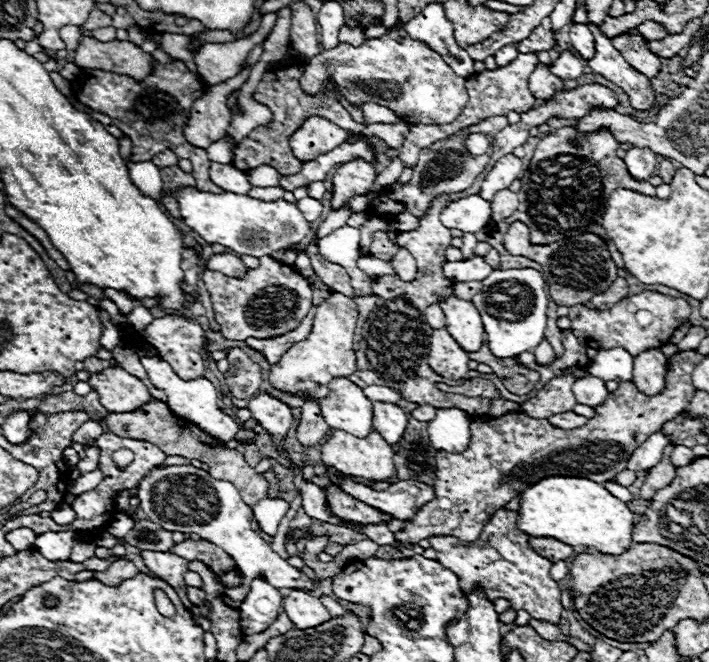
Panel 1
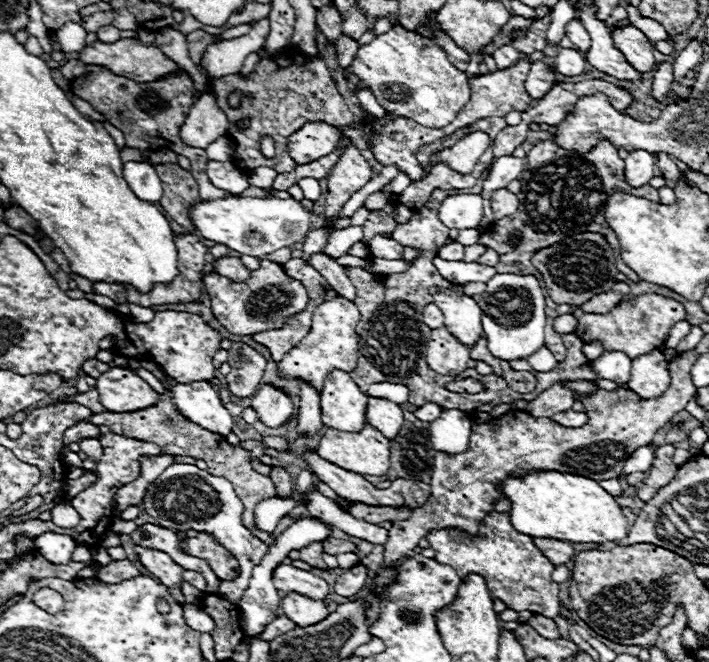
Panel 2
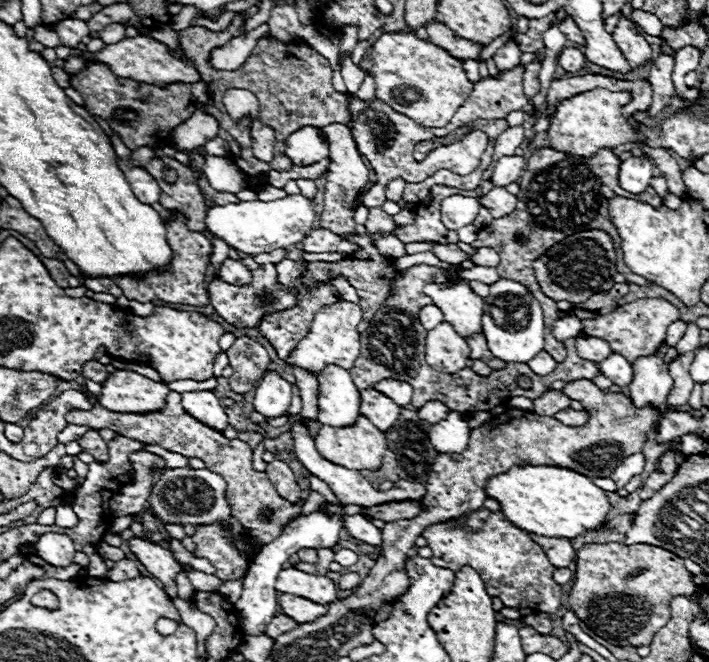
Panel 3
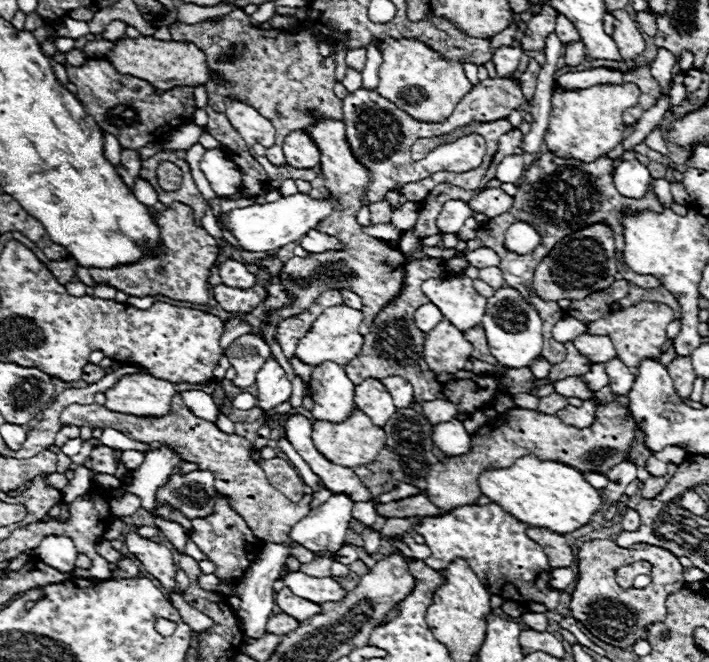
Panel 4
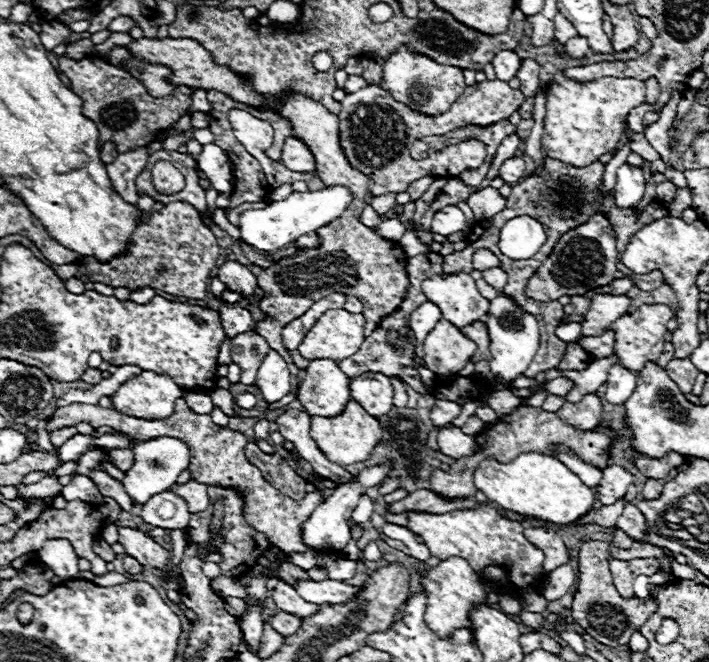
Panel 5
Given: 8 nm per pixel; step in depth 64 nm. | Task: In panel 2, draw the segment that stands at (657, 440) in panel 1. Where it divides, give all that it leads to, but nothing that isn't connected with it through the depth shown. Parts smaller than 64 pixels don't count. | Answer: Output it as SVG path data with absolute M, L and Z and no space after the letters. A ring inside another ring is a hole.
M642 446L640 450L636 450L628 462L624 462L624 468L622 468L622 474L620 476L628 476L632 472L648 472L648 468L652 466L652 460L654 460L654 452L650 446Z

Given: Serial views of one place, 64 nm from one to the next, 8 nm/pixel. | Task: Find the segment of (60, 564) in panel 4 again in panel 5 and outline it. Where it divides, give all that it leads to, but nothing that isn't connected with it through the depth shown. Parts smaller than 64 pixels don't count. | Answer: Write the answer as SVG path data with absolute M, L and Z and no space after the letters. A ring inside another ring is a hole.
M48 540L42 550L38 550L38 558L60 578L60 580L76 580L78 556L66 540Z

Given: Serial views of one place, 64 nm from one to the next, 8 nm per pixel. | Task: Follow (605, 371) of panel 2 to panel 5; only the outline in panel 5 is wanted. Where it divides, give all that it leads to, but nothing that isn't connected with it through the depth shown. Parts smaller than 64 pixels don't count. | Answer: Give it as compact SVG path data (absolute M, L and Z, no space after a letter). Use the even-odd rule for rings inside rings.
M614 364L606 380L606 392L604 392L606 400L610 404L624 404L634 390L636 390L636 376L624 366Z

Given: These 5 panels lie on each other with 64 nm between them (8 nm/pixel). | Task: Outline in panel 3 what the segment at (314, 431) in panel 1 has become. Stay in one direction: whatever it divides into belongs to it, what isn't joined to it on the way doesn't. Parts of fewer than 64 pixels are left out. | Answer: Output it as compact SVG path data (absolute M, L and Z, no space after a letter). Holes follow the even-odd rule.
M290 366L298 388L300 388L300 396L302 396L302 412L300 412L300 420L316 420L318 414L318 380L314 378L314 374L310 374L304 368L298 366Z

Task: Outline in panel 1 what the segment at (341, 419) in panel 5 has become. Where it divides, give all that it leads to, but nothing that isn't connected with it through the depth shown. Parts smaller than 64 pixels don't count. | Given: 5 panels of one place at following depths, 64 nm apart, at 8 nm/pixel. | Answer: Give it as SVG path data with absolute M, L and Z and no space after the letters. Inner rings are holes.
M332 430L328 440L320 446L320 452L322 452L322 460L326 464L330 464L336 470L340 470L342 474L348 474L354 478L366 478L366 480L382 482L382 480L396 476L396 468L392 462L394 450L376 430L372 430L372 434L368 434L368 438L356 438L352 434L342 432L342 430Z

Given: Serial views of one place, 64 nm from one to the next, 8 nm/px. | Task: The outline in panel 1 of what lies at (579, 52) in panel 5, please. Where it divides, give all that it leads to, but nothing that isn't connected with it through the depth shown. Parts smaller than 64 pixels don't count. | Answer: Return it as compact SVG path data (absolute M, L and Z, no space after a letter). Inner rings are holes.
M564 50L564 52L560 52L558 60L550 66L550 70L560 80L572 80L572 78L578 78L580 74L584 74L584 60L578 58L578 54Z

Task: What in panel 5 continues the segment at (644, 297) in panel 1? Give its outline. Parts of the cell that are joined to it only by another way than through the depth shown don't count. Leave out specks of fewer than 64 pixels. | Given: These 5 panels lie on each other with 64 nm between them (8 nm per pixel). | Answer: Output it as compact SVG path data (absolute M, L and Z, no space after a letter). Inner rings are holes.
M644 304L640 308L636 308L634 312L618 318L610 330L616 332L616 342L614 342L614 350L620 358L620 364L632 372L640 372L646 362L656 362L658 356L664 350L664 334L666 334L666 322L674 316L674 310L666 304Z

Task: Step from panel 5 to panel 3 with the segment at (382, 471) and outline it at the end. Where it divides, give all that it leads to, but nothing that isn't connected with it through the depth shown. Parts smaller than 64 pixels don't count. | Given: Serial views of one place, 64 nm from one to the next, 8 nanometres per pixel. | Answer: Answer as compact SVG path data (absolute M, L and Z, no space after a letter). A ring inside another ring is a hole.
M328 502L326 510L322 510L322 512L316 510L308 516L298 518L284 530L284 534L280 538L276 538L276 542L262 546L260 554L252 560L252 566L248 568L248 572L244 576L242 594L240 594L240 600L236 602L236 614L240 614L240 628L244 630L244 634L250 634L250 636L264 634L266 624L278 614L278 592L274 588L274 582L278 578L278 572L282 570L282 564L290 558L290 554L294 554L300 548L318 550L318 548L336 546L340 540L340 532L342 532L342 516L346 516L344 506Z

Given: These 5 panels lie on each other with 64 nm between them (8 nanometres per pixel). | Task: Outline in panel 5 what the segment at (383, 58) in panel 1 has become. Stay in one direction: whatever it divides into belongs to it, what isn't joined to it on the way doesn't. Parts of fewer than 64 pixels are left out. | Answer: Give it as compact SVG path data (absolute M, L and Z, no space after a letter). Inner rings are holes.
M400 48L392 58L384 62L384 72L382 72L382 84L384 90L390 92L392 98L398 102L410 106L412 110L424 112L424 114L442 114L446 112L452 102L464 92L464 76L462 70L456 66L442 66L428 56L408 52L406 48Z

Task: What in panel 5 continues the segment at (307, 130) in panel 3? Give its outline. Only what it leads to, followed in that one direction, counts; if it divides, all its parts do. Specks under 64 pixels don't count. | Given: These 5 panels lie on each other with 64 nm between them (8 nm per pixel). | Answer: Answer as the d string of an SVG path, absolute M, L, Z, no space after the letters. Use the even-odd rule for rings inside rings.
M290 136L288 142L284 142L280 162L288 170L294 170L294 172L314 172L314 168L316 168L312 152L294 136Z

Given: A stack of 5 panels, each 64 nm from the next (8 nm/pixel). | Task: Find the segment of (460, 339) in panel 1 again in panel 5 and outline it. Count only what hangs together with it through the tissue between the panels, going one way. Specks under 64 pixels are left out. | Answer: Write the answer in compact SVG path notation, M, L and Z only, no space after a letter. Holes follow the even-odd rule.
M466 272L434 274L422 284L422 292L430 302L440 306L442 318L452 322L456 328L480 320L490 306Z

